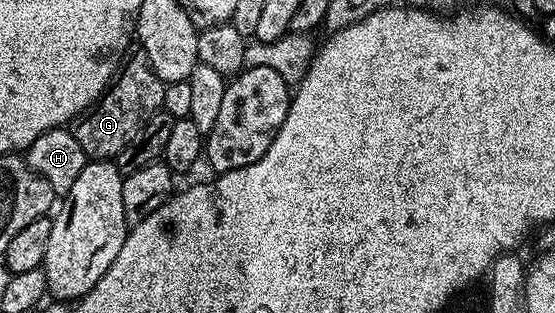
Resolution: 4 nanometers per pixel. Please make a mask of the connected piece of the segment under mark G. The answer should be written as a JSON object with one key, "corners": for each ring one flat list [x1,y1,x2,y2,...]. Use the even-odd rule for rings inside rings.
{"corners":[[137,49,132,52,132,55,122,62,105,94,95,100,87,110,81,112,71,124,75,141,83,145,85,154,90,160,112,160,121,152,123,145,127,145,127,141,135,137,138,129,156,111,162,110,167,85,153,72,153,66,146,59,144,51]]}

